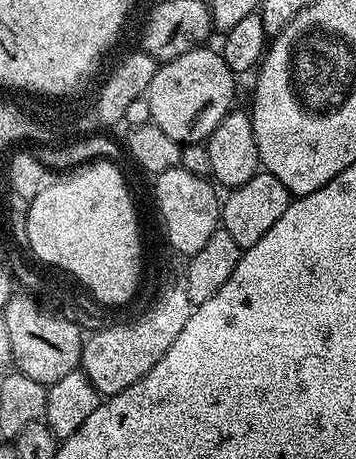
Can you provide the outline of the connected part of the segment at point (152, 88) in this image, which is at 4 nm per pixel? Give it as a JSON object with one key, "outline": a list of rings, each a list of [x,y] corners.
{"outline":[[[201,45],[196,50],[190,50],[173,60],[162,63],[156,69],[145,95],[149,100],[149,112],[153,125],[161,128],[161,132],[165,132],[165,136],[169,136],[174,142],[180,144],[206,143],[207,139],[211,137],[211,133],[233,109],[231,101],[235,98],[237,75],[229,68],[229,64],[225,64],[223,55],[218,49],[207,49],[206,45]]]}

